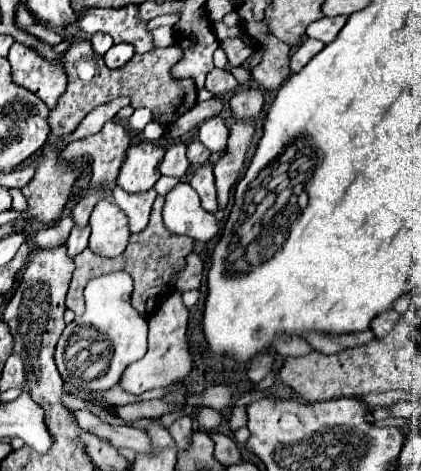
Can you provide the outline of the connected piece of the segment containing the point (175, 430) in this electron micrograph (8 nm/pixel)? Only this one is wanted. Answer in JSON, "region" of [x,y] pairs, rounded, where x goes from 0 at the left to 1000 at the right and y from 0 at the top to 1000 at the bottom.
{"region":[[[428,885],[404,902],[404,924],[418,941],[423,958],[447,958],[451,949],[451,924],[456,924],[456,890],[451,885]]]}

